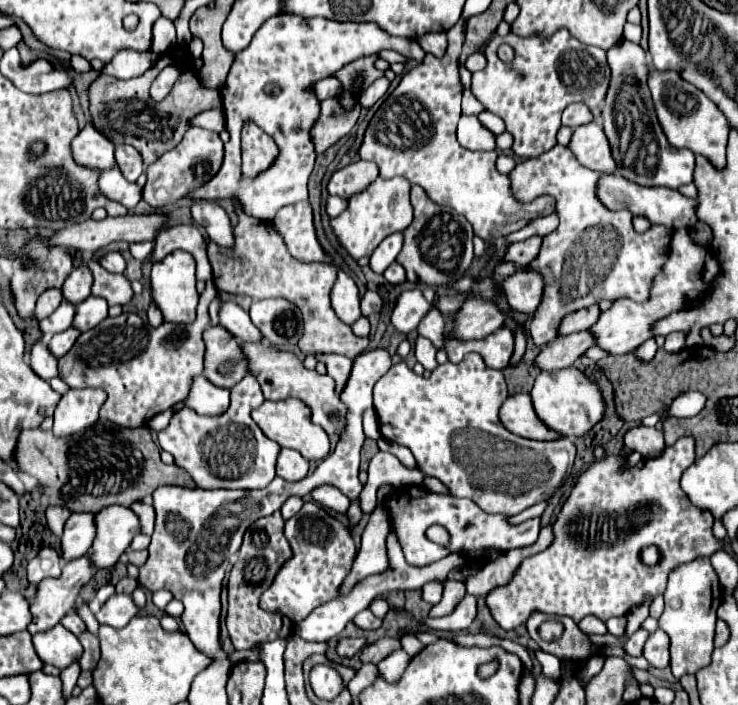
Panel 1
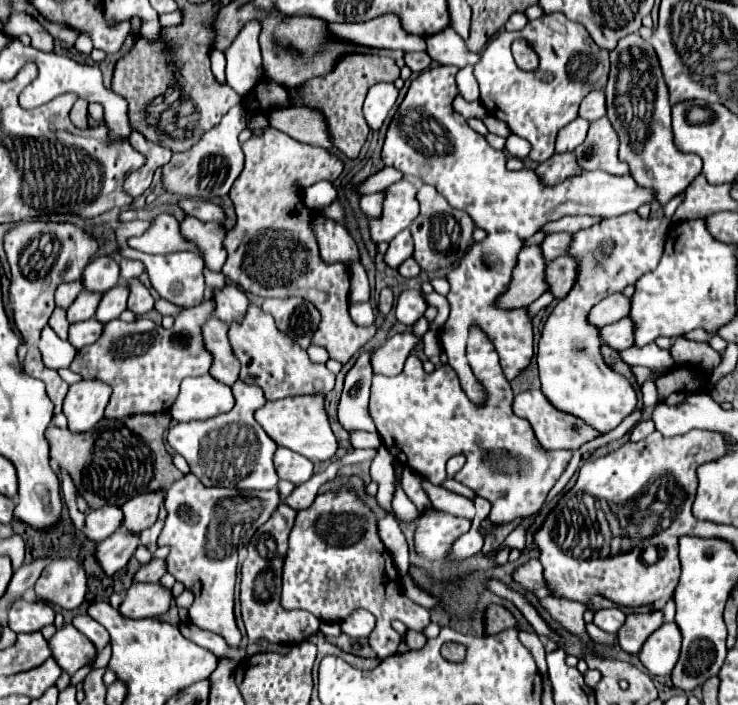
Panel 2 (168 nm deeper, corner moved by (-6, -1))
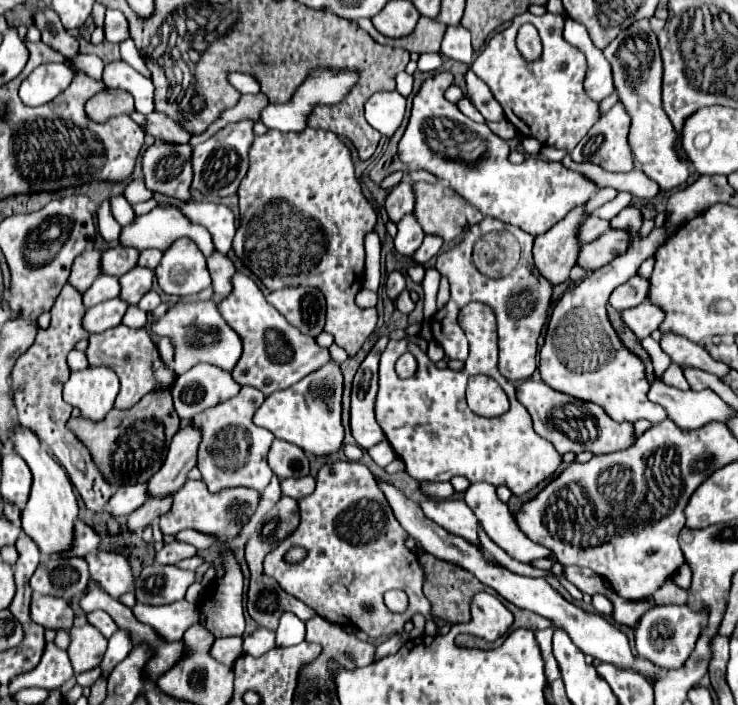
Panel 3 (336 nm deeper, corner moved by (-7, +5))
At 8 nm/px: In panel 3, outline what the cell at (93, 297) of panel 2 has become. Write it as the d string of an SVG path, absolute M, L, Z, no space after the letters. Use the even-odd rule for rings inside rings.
M101 274L101 276L93 282L93 286L91 286L87 292L83 292L85 308L91 308L91 306L101 304L101 302L111 300L111 298L117 298L119 290L121 290L121 288L119 288L119 278Z

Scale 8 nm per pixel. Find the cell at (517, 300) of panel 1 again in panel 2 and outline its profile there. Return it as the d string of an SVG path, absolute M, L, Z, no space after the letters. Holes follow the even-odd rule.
M560 256L560 260L548 262L548 284L556 298L568 296L578 278L578 262L574 256Z

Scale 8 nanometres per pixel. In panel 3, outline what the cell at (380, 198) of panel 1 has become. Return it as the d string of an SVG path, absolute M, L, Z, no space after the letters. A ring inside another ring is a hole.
M403 180L399 182L389 194L387 194L387 202L385 202L385 210L387 216L393 224L397 224L405 214L411 214L415 206L415 194L413 194L413 186L411 182Z

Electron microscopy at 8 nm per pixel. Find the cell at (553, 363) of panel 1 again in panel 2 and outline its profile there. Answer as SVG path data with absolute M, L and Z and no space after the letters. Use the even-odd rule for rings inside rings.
M622 318L614 324L608 324L604 328L600 328L602 340L614 348L614 350L626 350L634 344L634 322L632 318Z

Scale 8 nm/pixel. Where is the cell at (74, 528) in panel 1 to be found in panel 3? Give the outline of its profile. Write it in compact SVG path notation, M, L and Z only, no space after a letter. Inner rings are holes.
M135 484L135 486L121 486L113 498L107 502L107 510L113 518L129 516L133 510L137 510L147 500L147 486Z

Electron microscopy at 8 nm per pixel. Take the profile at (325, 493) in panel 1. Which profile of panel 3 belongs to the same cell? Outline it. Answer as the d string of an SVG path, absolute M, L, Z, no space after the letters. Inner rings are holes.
M273 476L271 478L271 484L263 490L263 498L269 498L269 500L277 502L281 498L281 486L279 484L281 484L281 480L277 476Z

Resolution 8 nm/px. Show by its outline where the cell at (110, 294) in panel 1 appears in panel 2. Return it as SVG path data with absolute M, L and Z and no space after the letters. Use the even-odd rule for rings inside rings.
M130 280L132 284L132 296L128 298L128 310L132 310L136 316L144 316L154 308L152 294L140 284L140 280Z

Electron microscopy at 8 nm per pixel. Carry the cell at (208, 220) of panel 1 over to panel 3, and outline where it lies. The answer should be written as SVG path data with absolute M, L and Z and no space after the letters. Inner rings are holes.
M155 142L143 154L143 172L145 186L151 192L161 192L183 202L191 200L191 192L187 188L187 180L193 178L189 144Z

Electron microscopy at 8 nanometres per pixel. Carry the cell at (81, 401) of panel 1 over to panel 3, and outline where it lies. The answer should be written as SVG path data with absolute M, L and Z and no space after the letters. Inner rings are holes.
M89 366L85 370L71 372L71 378L63 388L63 400L73 408L79 408L83 418L101 420L113 408L117 392L119 378L113 370L105 366Z

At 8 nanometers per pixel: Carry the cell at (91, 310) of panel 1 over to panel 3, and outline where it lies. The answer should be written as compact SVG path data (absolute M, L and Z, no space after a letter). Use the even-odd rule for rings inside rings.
M135 266L133 270L129 270L129 274L125 274L125 276L119 278L119 282L121 282L121 294L119 294L119 298L123 302L137 304L143 298L143 294L151 290L153 276L155 276L153 270Z

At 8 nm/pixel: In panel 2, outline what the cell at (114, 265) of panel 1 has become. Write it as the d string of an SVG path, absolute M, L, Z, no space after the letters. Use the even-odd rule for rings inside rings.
M120 258L120 270L122 270L122 280L132 280L132 278L138 278L146 268L140 260L126 260L126 258Z

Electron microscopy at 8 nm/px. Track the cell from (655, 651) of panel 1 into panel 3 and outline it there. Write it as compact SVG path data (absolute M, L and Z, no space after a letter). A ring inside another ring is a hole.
M653 606L635 630L635 646L641 658L661 666L661 670L679 668L691 654L699 632L705 626L705 612L693 612L689 606Z

